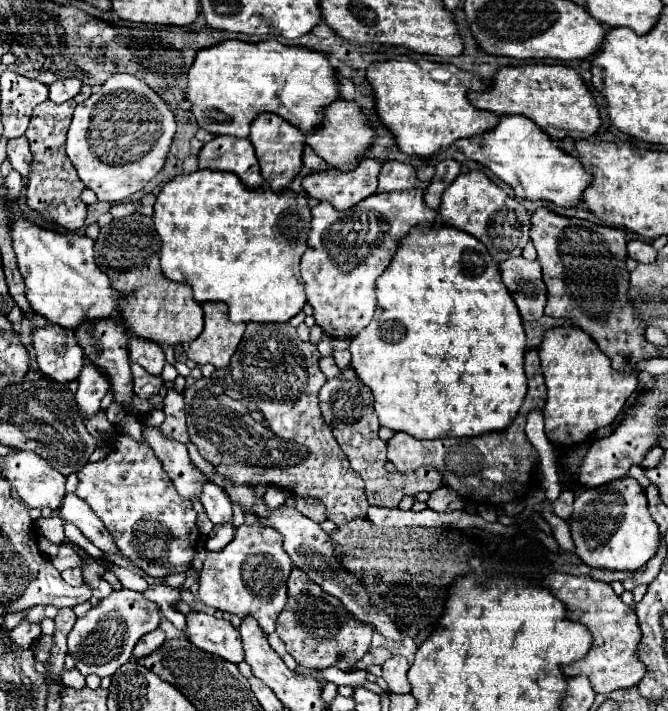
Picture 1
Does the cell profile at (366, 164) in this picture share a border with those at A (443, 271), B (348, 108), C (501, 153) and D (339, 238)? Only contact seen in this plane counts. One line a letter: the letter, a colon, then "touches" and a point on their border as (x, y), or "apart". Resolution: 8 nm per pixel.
A: apart
B: touches (347, 168)
C: apart
D: touches (348, 207)

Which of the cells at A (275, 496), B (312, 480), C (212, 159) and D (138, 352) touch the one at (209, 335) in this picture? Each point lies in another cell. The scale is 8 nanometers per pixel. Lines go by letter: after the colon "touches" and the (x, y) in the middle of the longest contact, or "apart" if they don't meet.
A: apart
B: touches (235, 349)
C: apart
D: apart

